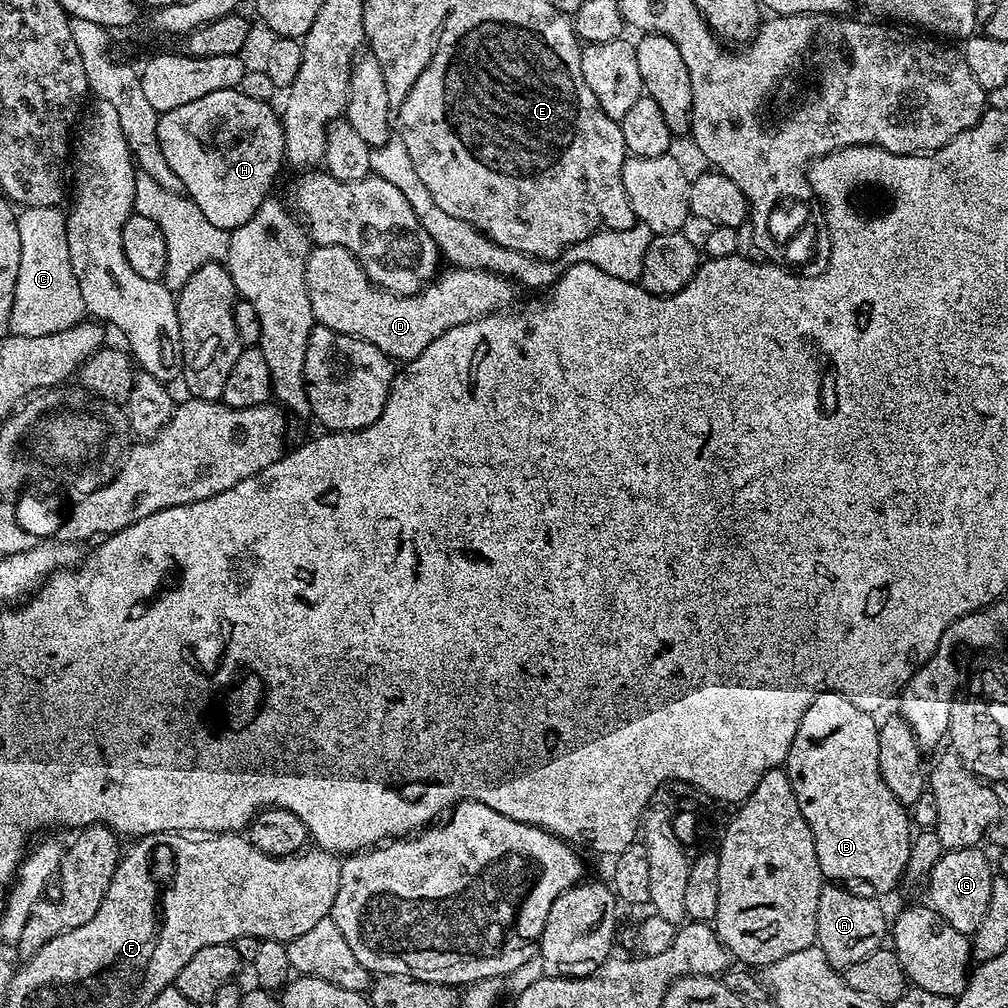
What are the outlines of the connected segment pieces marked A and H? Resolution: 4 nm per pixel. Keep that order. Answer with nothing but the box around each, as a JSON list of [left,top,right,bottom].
[[816,886,890,970],[157,88,285,230]]

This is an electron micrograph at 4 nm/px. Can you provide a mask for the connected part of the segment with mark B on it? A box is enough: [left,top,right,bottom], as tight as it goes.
[786,692,914,893]

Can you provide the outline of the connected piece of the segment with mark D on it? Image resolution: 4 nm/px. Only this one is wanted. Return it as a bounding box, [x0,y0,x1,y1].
[306,244,518,362]

